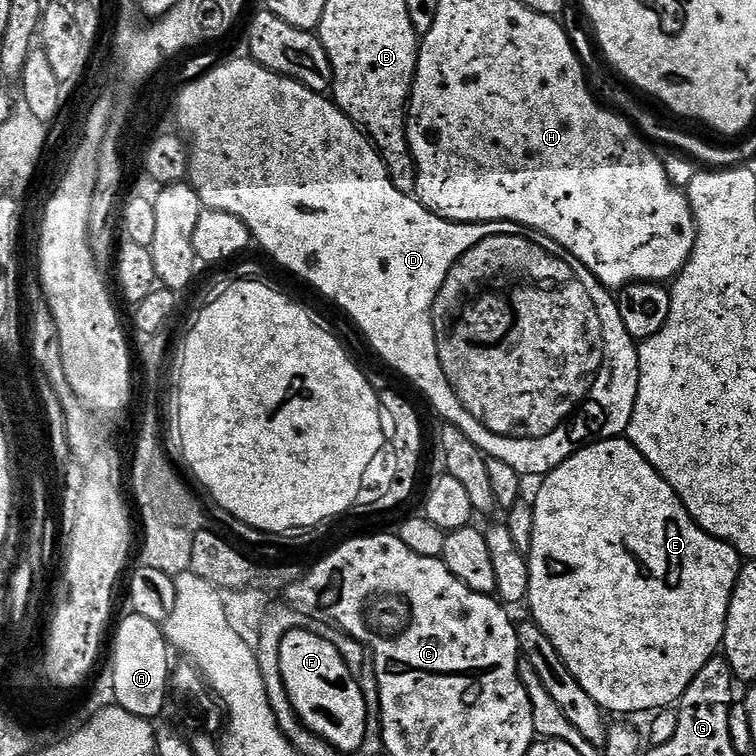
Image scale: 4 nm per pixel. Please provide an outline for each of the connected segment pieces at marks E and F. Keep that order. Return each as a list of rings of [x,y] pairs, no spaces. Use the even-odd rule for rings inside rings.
[[[626,438],[600,440],[596,444],[587,444],[586,447],[580,448],[570,458],[562,461],[553,472],[549,472],[547,476],[543,477],[539,481],[539,484],[540,489],[536,492],[536,502],[534,501],[531,505],[533,510],[533,542],[532,549],[527,554],[528,565],[530,566],[530,594],[526,601],[526,608],[532,611],[529,612],[531,619],[535,620],[538,626],[542,626],[542,632],[550,638],[550,642],[554,642],[554,647],[558,650],[558,654],[562,654],[562,662],[566,662],[566,666],[570,666],[570,674],[574,674],[574,678],[578,678],[578,686],[582,686],[582,690],[586,690],[586,694],[590,694],[590,698],[594,698],[596,705],[604,709],[605,713],[648,711],[648,713],[651,713],[653,710],[667,709],[669,706],[675,705],[679,701],[680,695],[691,686],[693,678],[698,674],[698,670],[702,670],[702,666],[706,666],[706,662],[710,662],[712,657],[721,651],[730,598],[732,597],[732,591],[734,590],[736,579],[742,567],[740,553],[736,551],[734,546],[726,543],[725,540],[714,538],[709,532],[702,530],[696,525],[694,518],[686,510],[686,506],[682,501],[680,501],[680,495],[660,477],[655,466]]]
[[[295,628],[282,638],[280,665],[282,682],[300,723],[313,736],[321,736],[337,753],[358,751],[370,729],[366,702],[350,666],[346,666],[342,654],[338,654],[336,644],[319,636],[316,630]]]

